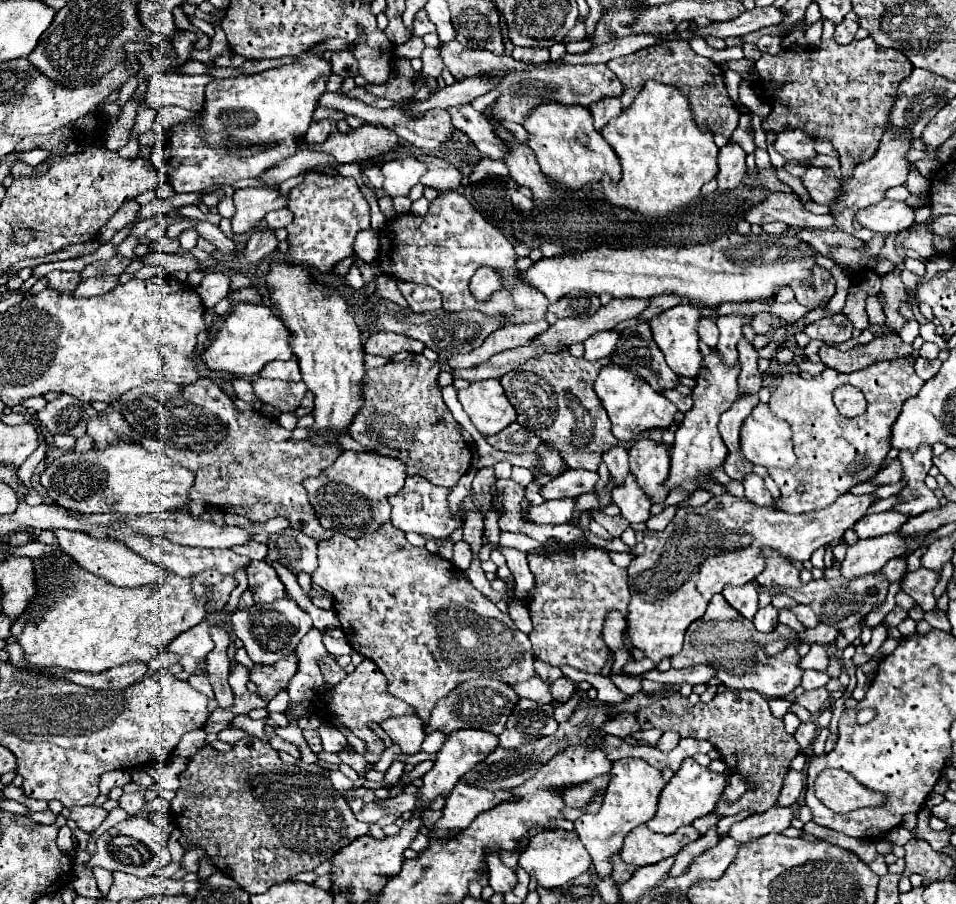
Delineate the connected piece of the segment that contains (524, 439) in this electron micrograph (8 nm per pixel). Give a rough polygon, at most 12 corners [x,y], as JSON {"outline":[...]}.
{"outline":[[513,422],[487,442],[509,454],[533,452],[541,440]]}

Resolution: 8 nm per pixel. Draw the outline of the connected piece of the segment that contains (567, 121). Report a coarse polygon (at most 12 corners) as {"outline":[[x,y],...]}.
{"outline":[[543,102],[521,126],[543,174],[577,190],[621,162],[589,108]]}

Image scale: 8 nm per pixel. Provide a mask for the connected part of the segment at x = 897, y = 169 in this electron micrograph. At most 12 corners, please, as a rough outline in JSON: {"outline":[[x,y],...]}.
{"outline":[[889,130],[877,154],[841,178],[829,206],[839,230],[868,242],[851,229],[859,208],[881,202],[887,188],[907,182],[907,130]]}

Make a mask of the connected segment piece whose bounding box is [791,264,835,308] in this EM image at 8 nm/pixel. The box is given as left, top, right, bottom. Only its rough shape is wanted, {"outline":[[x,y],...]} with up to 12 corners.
{"outline":[[815,264],[811,284],[791,284],[795,300],[817,308],[835,294],[835,278]]}

